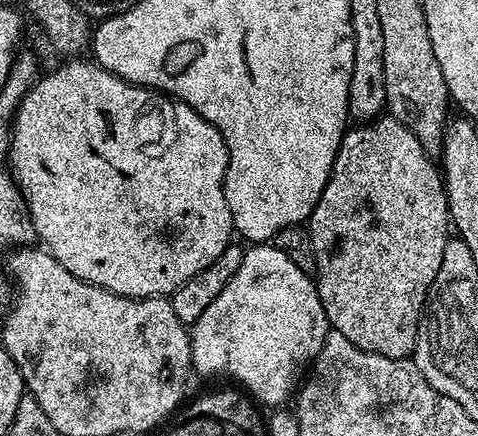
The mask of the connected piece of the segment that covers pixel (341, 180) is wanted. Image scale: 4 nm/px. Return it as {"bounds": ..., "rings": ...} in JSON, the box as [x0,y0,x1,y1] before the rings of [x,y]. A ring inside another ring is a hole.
{"bounds":[309,113,452,359],"rings":[[[390,113],[372,119],[370,123],[352,126],[343,134],[337,157],[333,161],[333,169],[329,173],[329,181],[317,201],[309,220],[311,244],[315,250],[315,270],[321,305],[325,309],[330,330],[341,333],[341,337],[349,337],[353,345],[369,353],[377,353],[390,359],[406,359],[415,350],[415,342],[419,336],[419,320],[427,302],[427,291],[433,285],[437,273],[441,269],[441,261],[445,257],[445,245],[452,226],[451,213],[447,209],[447,189],[443,186],[443,176],[436,160],[417,141],[413,132],[401,121],[397,121]]]}

